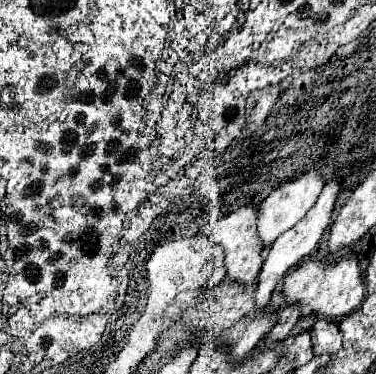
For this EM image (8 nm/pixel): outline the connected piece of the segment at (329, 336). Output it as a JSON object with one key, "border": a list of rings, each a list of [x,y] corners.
{"border":[[[321,319],[311,329],[311,341],[313,341],[313,355],[335,355],[341,349],[341,335],[333,321]]]}

